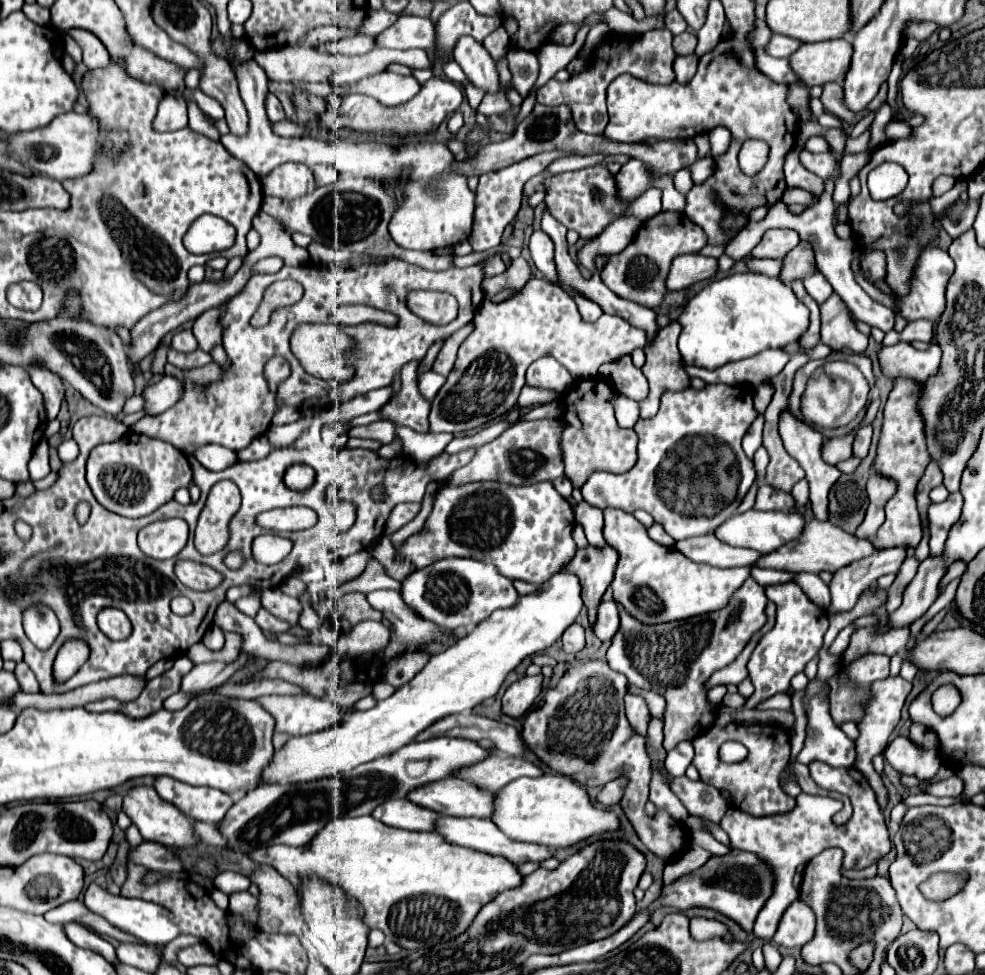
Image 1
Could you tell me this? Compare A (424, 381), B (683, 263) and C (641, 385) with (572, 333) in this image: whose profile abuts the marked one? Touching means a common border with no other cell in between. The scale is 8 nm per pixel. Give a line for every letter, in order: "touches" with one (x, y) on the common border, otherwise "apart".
A: touches (439, 389)
B: apart
C: touches (611, 361)

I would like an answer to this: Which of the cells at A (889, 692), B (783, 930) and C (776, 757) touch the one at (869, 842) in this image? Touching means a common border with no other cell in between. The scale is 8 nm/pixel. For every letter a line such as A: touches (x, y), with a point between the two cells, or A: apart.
A: touches (870, 786)
B: touches (781, 918)
C: touches (762, 815)

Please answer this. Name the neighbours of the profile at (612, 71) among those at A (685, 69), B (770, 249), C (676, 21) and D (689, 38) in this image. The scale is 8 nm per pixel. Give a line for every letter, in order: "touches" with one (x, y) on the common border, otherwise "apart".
A: touches (674, 69)
B: apart
C: touches (669, 30)
D: touches (672, 46)

